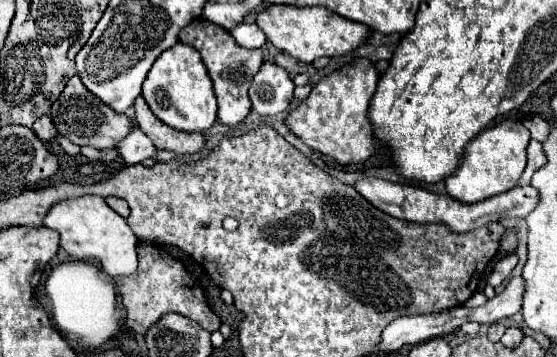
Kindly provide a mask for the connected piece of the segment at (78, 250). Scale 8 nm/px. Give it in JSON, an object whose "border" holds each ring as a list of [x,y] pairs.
{"border":[[[85,194],[79,198],[59,200],[45,214],[43,226],[61,234],[61,248],[79,262],[93,262],[111,276],[131,276],[137,270],[137,236],[115,210],[107,206],[101,196]]]}

